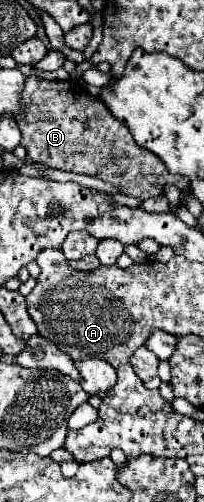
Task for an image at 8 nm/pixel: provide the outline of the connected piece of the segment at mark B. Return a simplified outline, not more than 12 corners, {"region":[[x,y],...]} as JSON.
{"region":[[28,77],[16,119],[34,163],[138,199],[170,175],[80,83]]}

